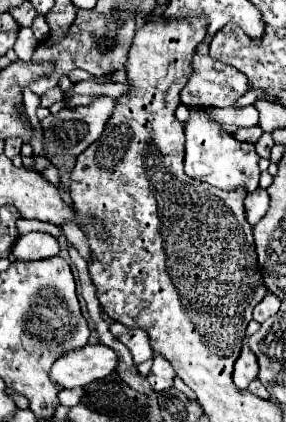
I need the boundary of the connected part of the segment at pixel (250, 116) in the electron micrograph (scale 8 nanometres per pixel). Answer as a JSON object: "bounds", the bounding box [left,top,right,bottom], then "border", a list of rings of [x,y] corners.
{"bounds":[213,105,259,129],"border":[[[249,105],[249,107],[243,107],[243,109],[233,109],[233,107],[215,109],[213,117],[221,125],[235,129],[235,127],[255,127],[257,119],[259,119],[259,113],[257,113],[257,109],[253,105]]]}

